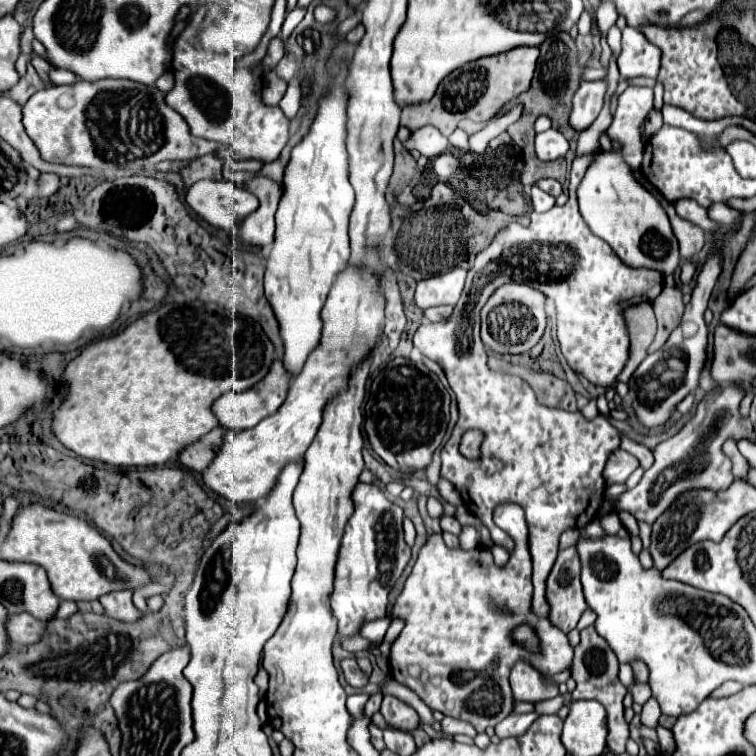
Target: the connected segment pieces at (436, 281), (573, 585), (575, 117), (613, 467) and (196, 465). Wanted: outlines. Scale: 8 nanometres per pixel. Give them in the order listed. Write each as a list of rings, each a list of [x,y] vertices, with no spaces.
[[[455,267],[445,275],[435,275],[419,281],[415,289],[415,305],[419,309],[427,309],[435,305],[455,305],[461,297],[465,275],[467,269]]]
[[[571,545],[561,549],[547,579],[547,597],[551,605],[549,619],[565,633],[575,629],[581,613],[587,609],[579,575],[581,563],[577,547]]]
[[[581,81],[579,89],[573,95],[573,109],[569,117],[569,123],[575,131],[585,131],[597,119],[603,107],[605,89],[605,81]]]
[[[617,449],[609,457],[603,476],[607,486],[624,483],[628,477],[639,467],[639,461],[622,449]]]
[[[215,427],[207,435],[203,435],[199,441],[187,445],[179,455],[177,461],[193,471],[203,471],[207,461],[211,461],[213,453],[217,451],[217,445],[221,445],[221,437],[225,435],[223,427]]]

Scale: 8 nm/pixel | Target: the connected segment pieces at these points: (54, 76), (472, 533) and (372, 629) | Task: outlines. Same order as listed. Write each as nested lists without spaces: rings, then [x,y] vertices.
[[[53,67],[51,71],[49,71],[49,79],[53,81],[53,83],[71,83],[71,81],[81,81],[75,73],[69,73],[69,71],[65,71],[65,69],[57,69],[57,67]]]
[[[463,525],[459,533],[459,547],[461,549],[477,549],[481,545],[479,541],[479,531],[473,525]]]
[[[381,617],[381,619],[369,621],[369,623],[365,623],[365,625],[361,627],[359,635],[365,637],[365,639],[369,639],[369,641],[373,641],[373,643],[379,643],[379,641],[383,639],[383,635],[385,635],[389,623],[391,623],[391,621],[389,621],[387,617]]]

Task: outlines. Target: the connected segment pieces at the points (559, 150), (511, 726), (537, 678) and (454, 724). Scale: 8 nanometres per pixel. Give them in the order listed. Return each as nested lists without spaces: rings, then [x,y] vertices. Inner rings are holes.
[[[557,129],[543,131],[535,137],[535,153],[541,161],[559,159],[567,153],[567,149],[569,149],[569,143]]]
[[[513,713],[507,719],[503,719],[497,727],[495,733],[497,737],[505,739],[505,737],[517,737],[521,735],[535,719],[539,717],[539,713]]]
[[[517,663],[511,669],[511,689],[515,701],[531,701],[531,703],[539,703],[559,695],[559,687],[551,681],[545,681],[541,673],[527,663]]]
[[[445,717],[445,721],[443,721],[443,733],[445,735],[463,733],[463,735],[469,735],[469,737],[475,737],[477,735],[477,731],[473,729],[473,725],[463,723],[463,721],[457,721],[457,719],[451,719],[451,717]]]

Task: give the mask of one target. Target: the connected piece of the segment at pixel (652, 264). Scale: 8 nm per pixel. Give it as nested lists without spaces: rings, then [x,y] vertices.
[[[599,151],[577,187],[579,211],[589,229],[607,241],[619,259],[629,267],[647,267],[673,273],[679,267],[679,243],[673,235],[669,217],[659,201],[633,177],[621,151]]]

